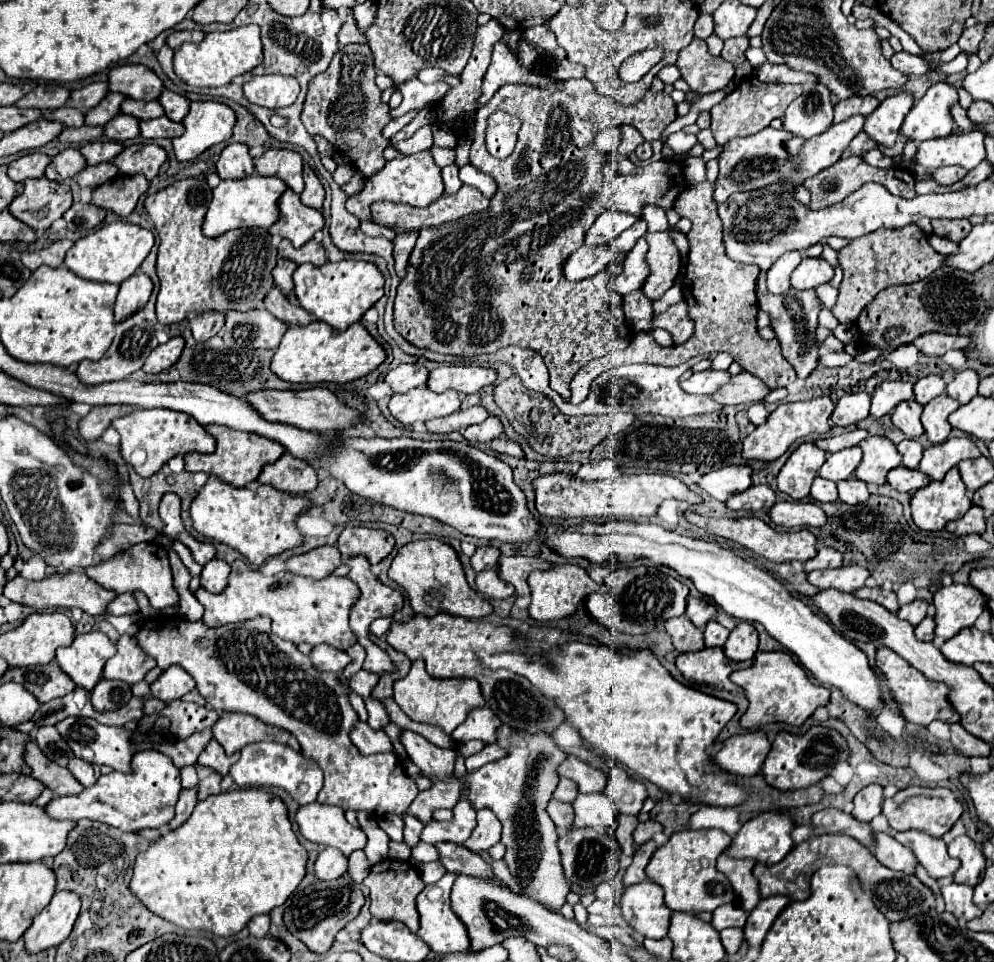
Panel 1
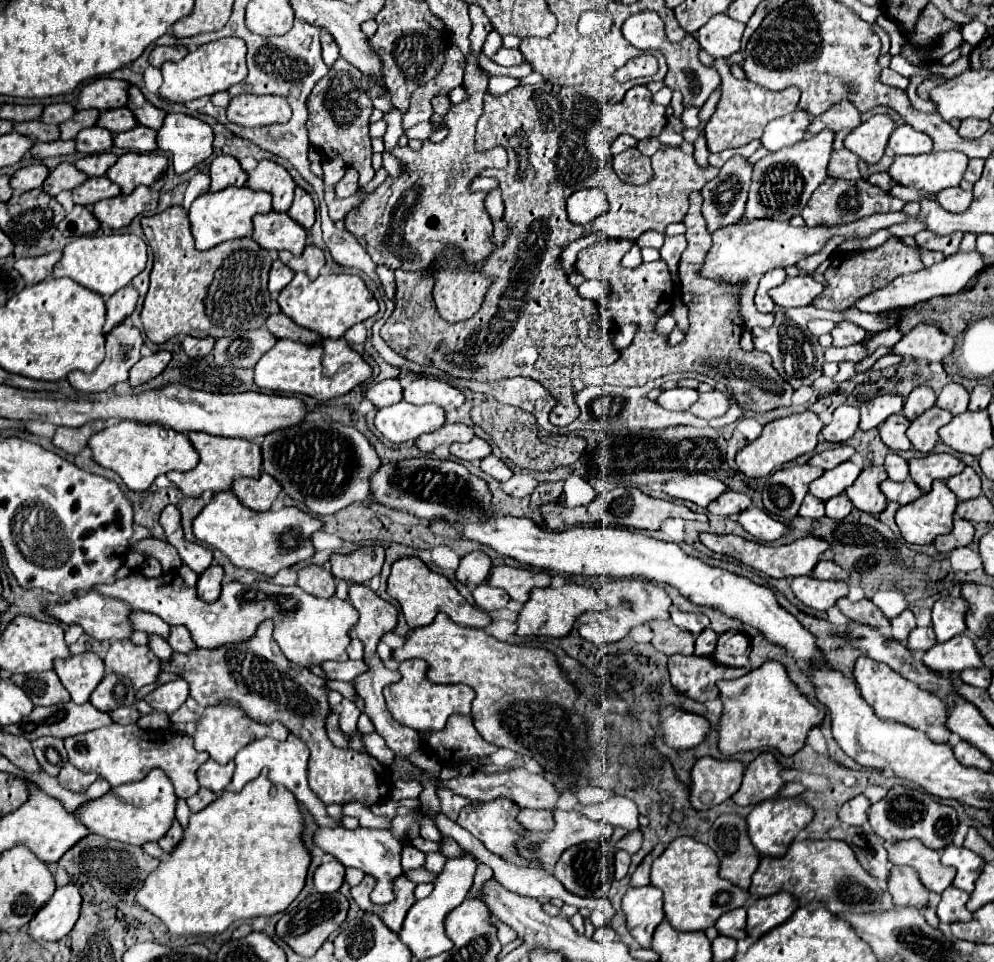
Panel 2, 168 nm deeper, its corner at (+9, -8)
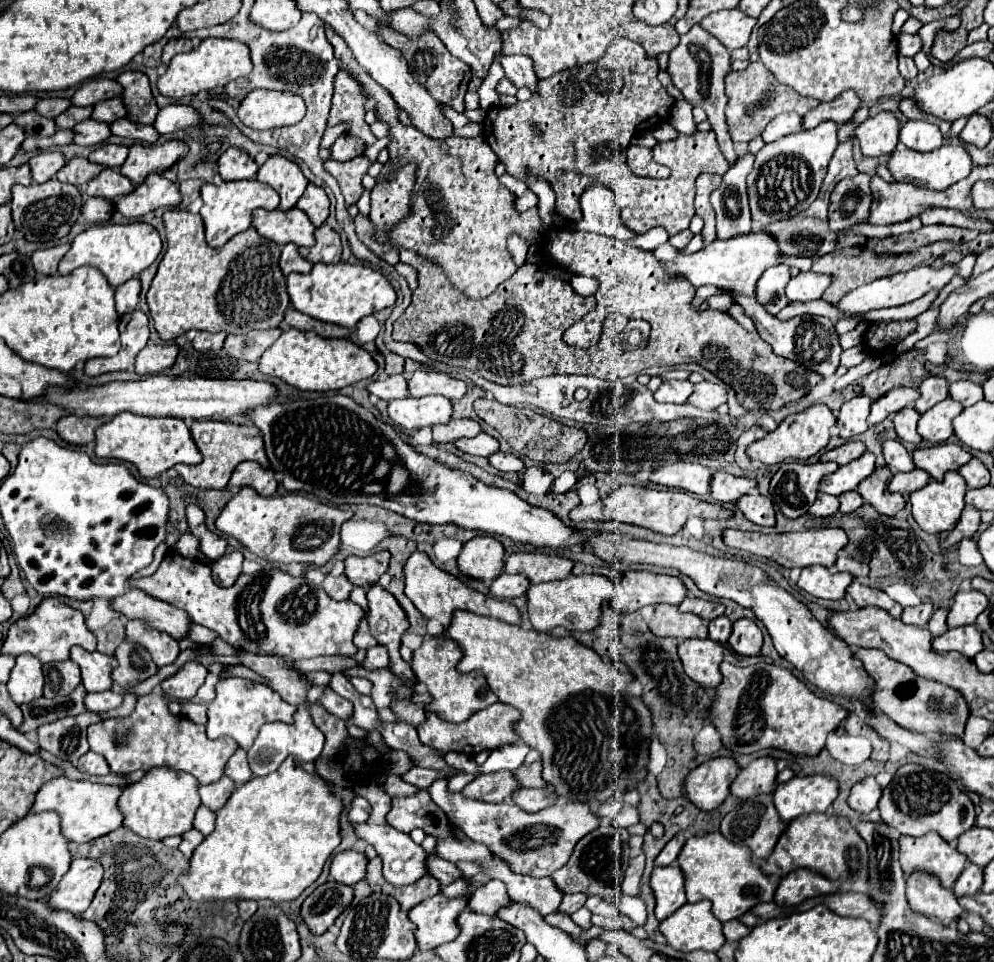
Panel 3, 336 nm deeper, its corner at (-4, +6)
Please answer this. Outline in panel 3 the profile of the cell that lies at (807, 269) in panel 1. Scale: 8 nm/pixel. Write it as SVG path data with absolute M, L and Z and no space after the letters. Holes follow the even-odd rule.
M802 272L788 282L786 296L790 302L810 302L810 300L818 300L828 286L830 286L828 274Z

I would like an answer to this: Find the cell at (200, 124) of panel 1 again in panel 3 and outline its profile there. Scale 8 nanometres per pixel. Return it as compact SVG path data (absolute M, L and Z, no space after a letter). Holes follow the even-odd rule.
M172 104L158 112L154 124L158 134L168 134L174 130L184 130L186 126L198 126L198 112L190 106Z

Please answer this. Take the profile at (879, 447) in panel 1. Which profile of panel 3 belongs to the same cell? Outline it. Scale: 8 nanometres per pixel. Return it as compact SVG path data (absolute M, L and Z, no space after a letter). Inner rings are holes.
M876 468L866 482L860 482L858 494L864 498L866 504L874 506L884 516L896 516L904 508L904 496L902 494L890 494L886 490L888 482L892 478L892 472L888 468Z

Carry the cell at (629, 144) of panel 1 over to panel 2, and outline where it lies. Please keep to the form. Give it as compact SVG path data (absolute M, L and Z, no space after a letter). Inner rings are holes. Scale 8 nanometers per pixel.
M627 148L625 152L613 156L613 168L621 180L631 184L643 184L653 176L651 158L643 156L637 148Z

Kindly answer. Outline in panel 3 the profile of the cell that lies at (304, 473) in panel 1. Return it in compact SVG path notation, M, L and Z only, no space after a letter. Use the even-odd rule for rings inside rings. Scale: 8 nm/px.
M242 462L240 466L236 466L236 470L232 472L232 478L228 482L226 488L236 486L236 488L244 488L250 486L254 488L260 496L274 496L276 494L276 478L274 472L268 468L258 466L256 462Z

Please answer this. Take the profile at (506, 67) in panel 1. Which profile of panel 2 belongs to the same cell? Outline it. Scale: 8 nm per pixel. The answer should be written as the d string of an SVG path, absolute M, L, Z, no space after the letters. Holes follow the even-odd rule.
M491 32L483 44L483 54L487 58L493 58L493 54L501 48L501 34L499 32Z

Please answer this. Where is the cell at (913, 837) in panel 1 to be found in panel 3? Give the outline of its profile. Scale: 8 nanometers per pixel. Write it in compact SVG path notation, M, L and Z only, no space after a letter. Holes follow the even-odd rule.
M930 832L922 838L900 836L900 866L906 876L926 872L936 876L944 888L950 888L968 866L968 858Z

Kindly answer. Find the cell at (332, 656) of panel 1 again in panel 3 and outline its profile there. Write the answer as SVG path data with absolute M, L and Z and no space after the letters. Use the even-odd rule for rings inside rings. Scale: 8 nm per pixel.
M374 646L368 650L368 656L364 660L364 666L368 666L368 670L378 670L378 668L388 668L390 666L390 656L386 646Z

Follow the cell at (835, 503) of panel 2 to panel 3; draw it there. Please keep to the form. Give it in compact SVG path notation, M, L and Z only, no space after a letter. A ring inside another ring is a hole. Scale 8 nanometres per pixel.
M850 490L850 494L838 496L838 500L840 500L840 508L838 508L840 514L852 514L854 510L858 510L864 504L862 496L856 490Z

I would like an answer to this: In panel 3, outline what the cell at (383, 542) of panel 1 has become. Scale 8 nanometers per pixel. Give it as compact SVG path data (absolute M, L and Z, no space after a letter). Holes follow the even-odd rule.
M378 552L366 558L350 556L346 558L346 576L354 586L370 588L378 584L380 576L386 572L390 560L390 552Z

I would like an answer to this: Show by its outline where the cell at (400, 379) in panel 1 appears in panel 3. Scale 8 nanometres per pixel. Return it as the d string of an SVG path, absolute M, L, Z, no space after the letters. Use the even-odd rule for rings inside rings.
M396 374L396 376L386 376L386 378L380 378L376 382L370 382L366 386L366 390L370 394L376 394L380 400L386 400L386 402L392 402L396 398L406 398L408 396L408 386L406 386L406 378L402 374Z

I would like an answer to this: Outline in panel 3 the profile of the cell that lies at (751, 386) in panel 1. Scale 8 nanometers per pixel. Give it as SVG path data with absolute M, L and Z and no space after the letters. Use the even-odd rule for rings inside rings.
M698 382L694 384L694 392L688 398L688 404L698 406L700 410L714 410L726 402L726 390L712 382Z

